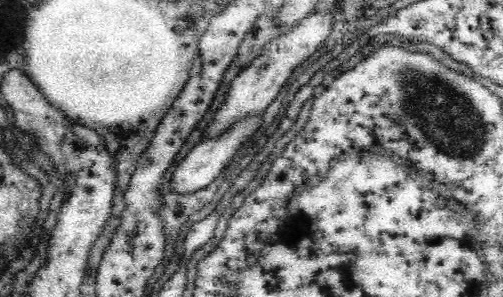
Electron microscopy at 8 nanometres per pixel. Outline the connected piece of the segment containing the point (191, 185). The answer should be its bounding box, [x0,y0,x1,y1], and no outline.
[170,113,263,193]

